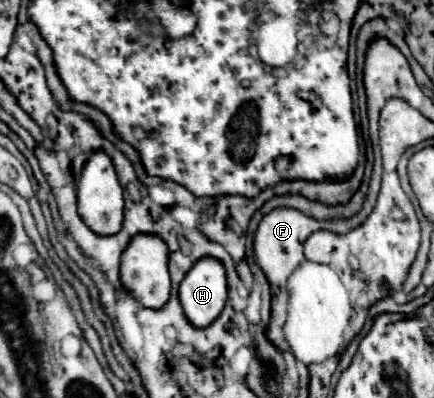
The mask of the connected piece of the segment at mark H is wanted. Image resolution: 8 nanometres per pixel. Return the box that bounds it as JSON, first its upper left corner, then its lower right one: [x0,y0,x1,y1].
[180,258,228,326]

